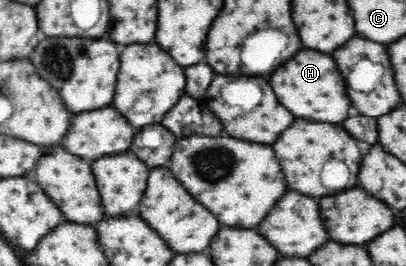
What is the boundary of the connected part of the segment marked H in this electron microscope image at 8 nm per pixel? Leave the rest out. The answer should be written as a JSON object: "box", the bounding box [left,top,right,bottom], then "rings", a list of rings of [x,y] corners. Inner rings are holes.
{"box":[272,49,352,123],"rings":[[[314,49],[300,51],[298,55],[294,55],[294,59],[290,59],[286,65],[272,73],[272,87],[278,99],[282,99],[282,105],[286,105],[286,109],[290,109],[296,117],[320,123],[340,123],[348,119],[352,101],[346,93],[346,81],[338,71],[334,57],[326,53]]]}

